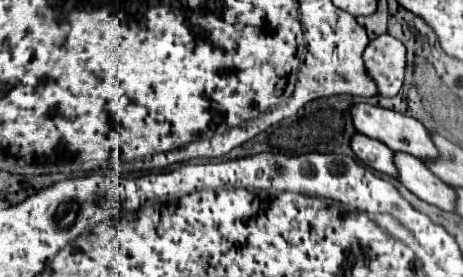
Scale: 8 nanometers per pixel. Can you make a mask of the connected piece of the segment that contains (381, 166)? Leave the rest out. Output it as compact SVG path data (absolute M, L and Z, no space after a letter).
M362 133L354 135L352 139L352 149L358 155L358 159L362 163L366 163L368 167L386 173L390 177L398 177L396 165L394 165L394 151L390 151L386 145L382 145L382 141L370 139Z

